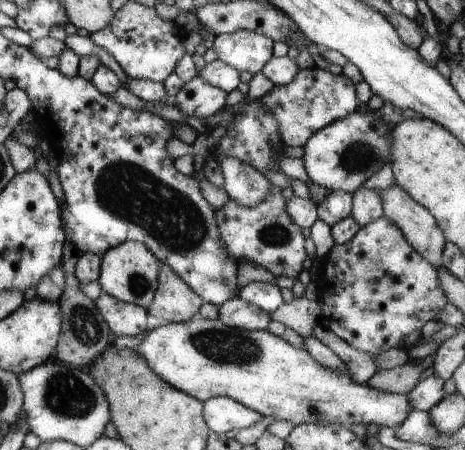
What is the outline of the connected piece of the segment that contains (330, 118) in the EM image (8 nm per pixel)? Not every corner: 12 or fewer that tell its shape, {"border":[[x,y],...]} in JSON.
{"border":[[317,66],[259,100],[282,141],[312,134],[359,109],[355,82]]}

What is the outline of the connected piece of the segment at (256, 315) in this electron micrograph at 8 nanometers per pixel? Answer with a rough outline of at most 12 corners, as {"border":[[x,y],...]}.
{"border":[[241,298],[219,306],[230,328],[264,331],[273,314]]}

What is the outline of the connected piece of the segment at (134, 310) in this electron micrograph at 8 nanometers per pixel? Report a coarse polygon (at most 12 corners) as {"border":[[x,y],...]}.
{"border":[[104,292],[96,303],[117,337],[147,332],[149,311]]}

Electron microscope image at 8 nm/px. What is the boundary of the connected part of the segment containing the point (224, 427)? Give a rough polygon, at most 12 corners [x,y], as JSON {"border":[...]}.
{"border":[[205,400],[211,432],[256,426],[259,412],[232,400]]}

